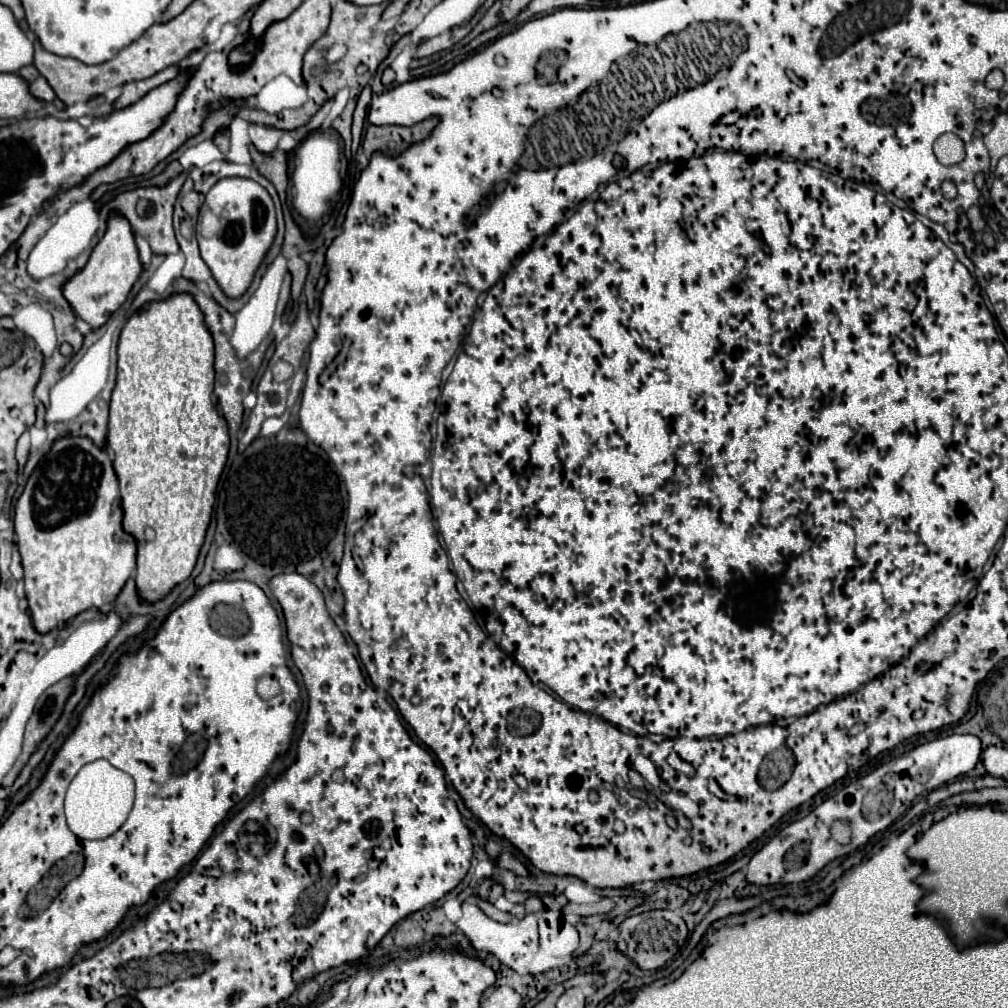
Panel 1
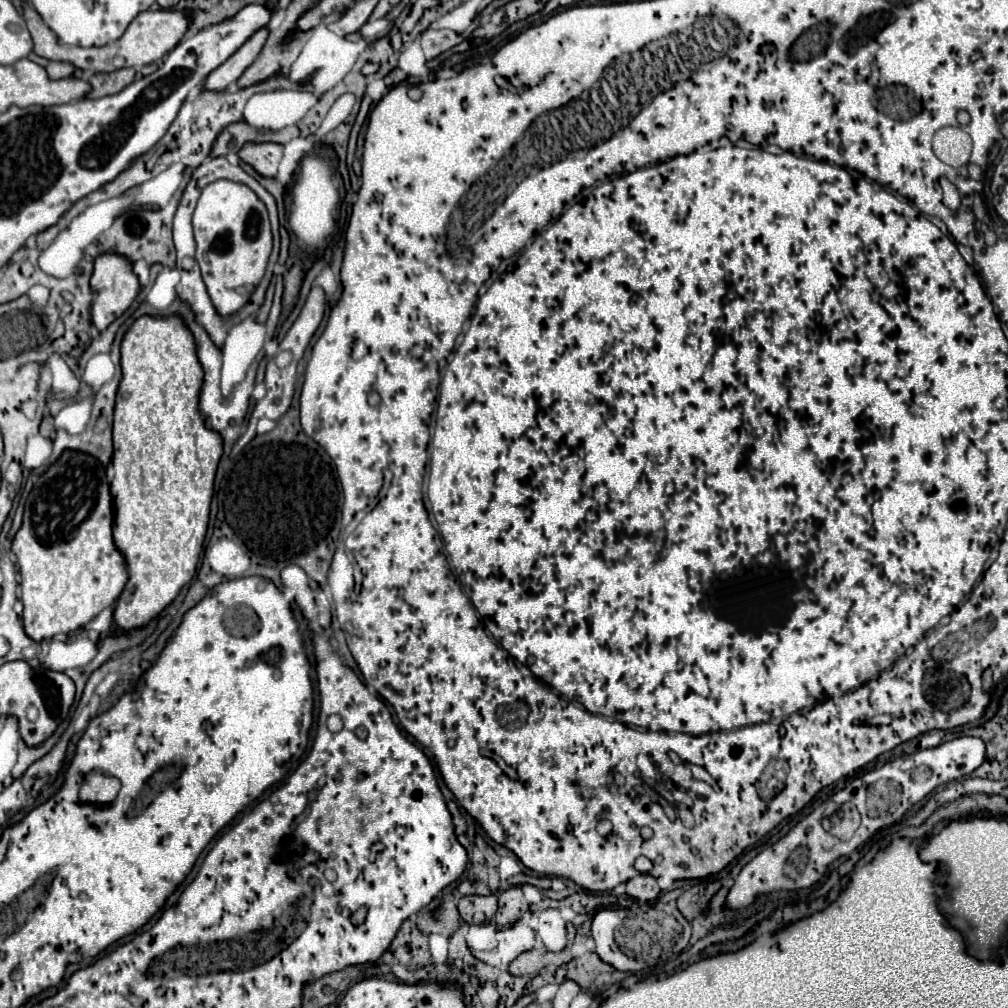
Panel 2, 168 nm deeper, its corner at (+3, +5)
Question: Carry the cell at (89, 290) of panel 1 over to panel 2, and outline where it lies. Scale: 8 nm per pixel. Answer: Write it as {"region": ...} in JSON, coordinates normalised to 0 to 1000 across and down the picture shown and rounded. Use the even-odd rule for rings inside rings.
{"region":[[[105,250],[103,254],[95,254],[93,258],[93,270],[89,274],[89,286],[93,290],[91,296],[91,306],[89,306],[89,315],[91,321],[97,327],[105,327],[107,321],[117,315],[135,296],[139,288],[139,280],[131,268],[131,260],[123,258],[123,254],[115,254],[115,250]]]}

